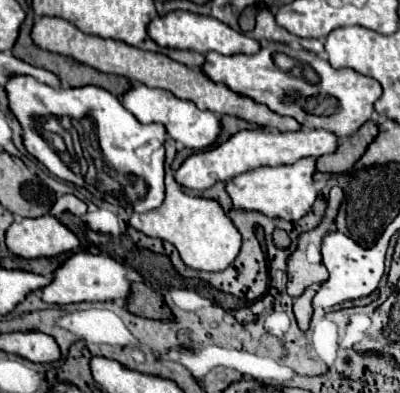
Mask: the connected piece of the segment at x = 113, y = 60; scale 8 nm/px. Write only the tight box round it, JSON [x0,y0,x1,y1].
[31,17,301,131]

